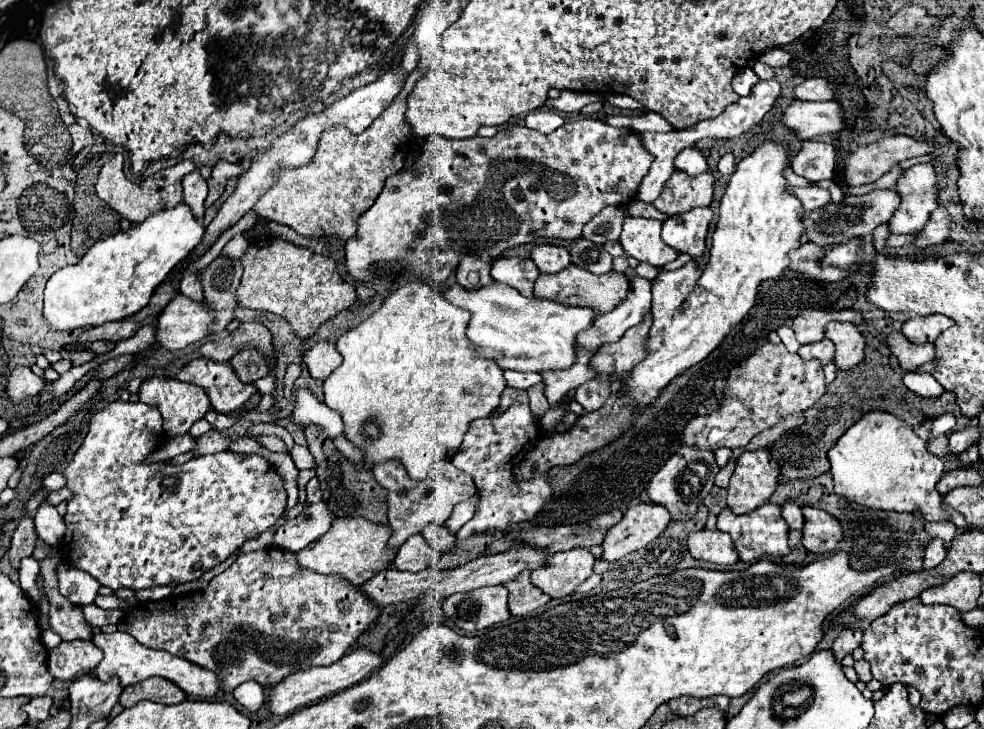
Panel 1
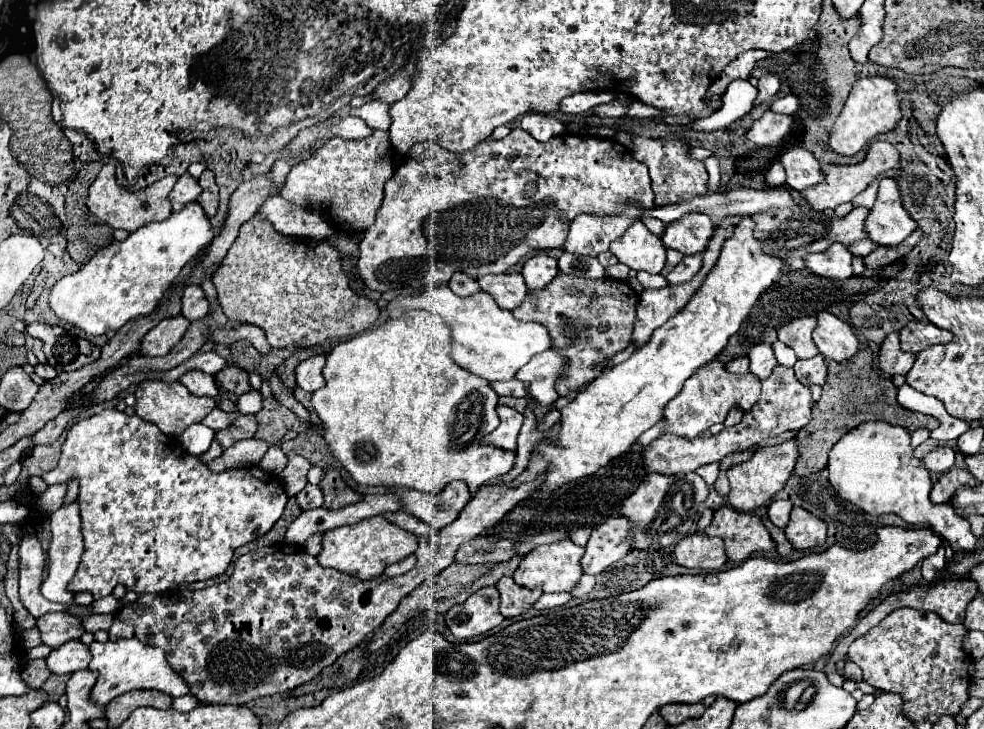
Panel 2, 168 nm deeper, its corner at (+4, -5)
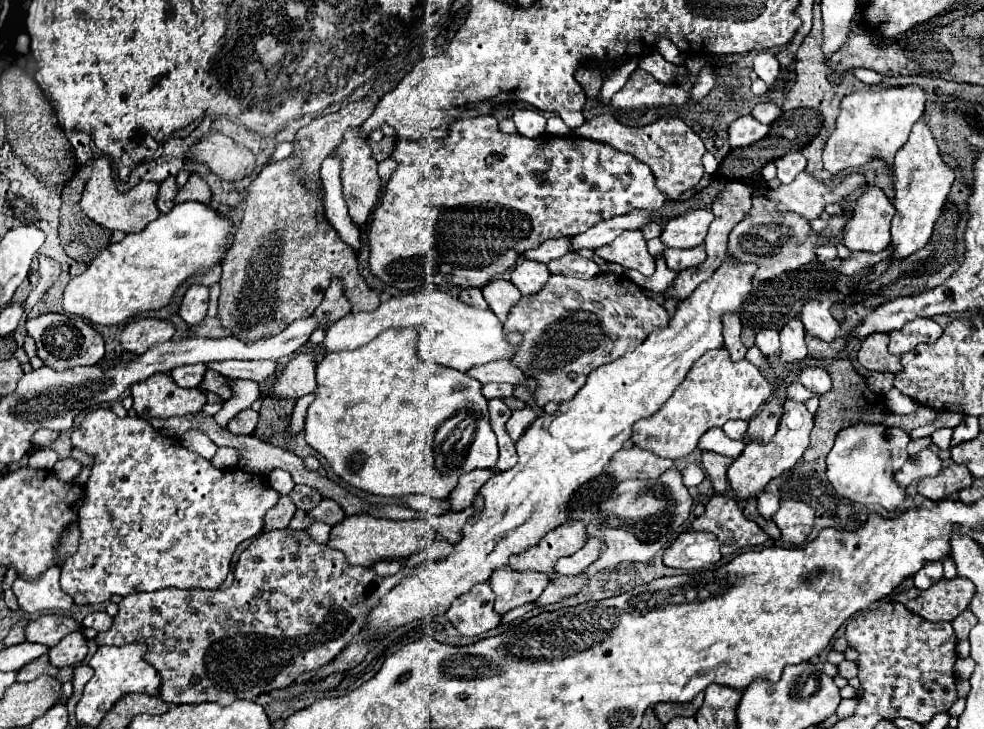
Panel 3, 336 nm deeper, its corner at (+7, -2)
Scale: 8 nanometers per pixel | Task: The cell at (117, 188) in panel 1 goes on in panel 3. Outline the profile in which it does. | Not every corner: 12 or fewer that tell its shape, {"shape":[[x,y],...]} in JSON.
{"shape":[[98,158],[80,208],[124,234],[160,216],[158,182],[118,192],[108,158]]}

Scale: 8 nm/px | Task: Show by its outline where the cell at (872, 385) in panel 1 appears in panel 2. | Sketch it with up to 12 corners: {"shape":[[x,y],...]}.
{"shape":[[861,347],[827,361],[813,419],[797,431],[795,475],[825,469],[835,441],[865,421],[939,427],[897,403],[897,387]]}

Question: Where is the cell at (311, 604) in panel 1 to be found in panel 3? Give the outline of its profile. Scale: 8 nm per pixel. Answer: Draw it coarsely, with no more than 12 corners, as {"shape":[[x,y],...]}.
{"shape":[[262,532],[226,590],[124,596],[168,704],[232,704],[334,660],[382,578]]}

